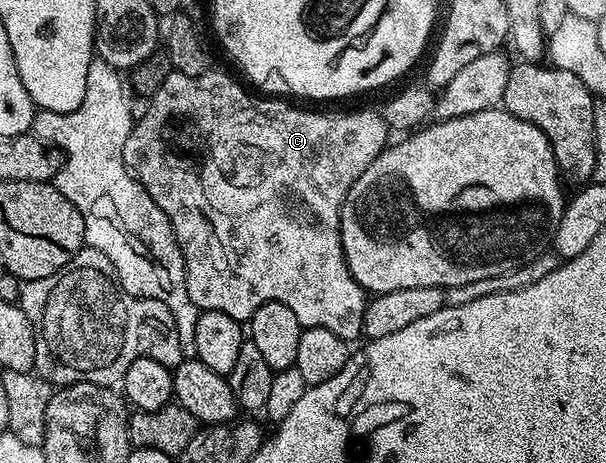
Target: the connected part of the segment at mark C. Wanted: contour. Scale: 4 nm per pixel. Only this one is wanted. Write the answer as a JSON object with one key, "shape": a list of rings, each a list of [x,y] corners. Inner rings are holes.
{"shape":[[[173,70],[166,78],[166,82],[162,82],[159,90],[147,101],[148,109],[144,112],[144,117],[137,119],[132,125],[132,133],[130,138],[126,138],[126,146],[124,147],[124,164],[129,172],[139,180],[140,185],[147,190],[150,198],[154,198],[154,202],[168,216],[168,221],[172,223],[172,229],[176,235],[176,241],[180,244],[180,249],[184,255],[184,269],[186,270],[186,290],[190,294],[190,298],[194,301],[197,308],[209,312],[210,310],[218,310],[222,314],[230,314],[230,318],[241,322],[251,321],[254,310],[258,310],[258,306],[262,306],[266,302],[273,300],[274,302],[282,302],[286,306],[290,306],[290,310],[294,310],[294,318],[298,318],[301,329],[306,328],[325,328],[334,334],[338,334],[338,338],[355,342],[362,336],[362,318],[364,311],[368,305],[369,297],[364,291],[364,287],[352,277],[348,269],[348,263],[344,257],[342,250],[342,238],[340,237],[340,211],[344,205],[346,194],[350,190],[350,186],[354,186],[354,182],[358,182],[358,178],[362,174],[362,170],[366,170],[366,166],[370,166],[370,162],[374,162],[374,158],[378,158],[378,154],[383,152],[389,143],[390,129],[383,115],[379,111],[376,112],[307,112],[304,108],[295,108],[292,104],[287,104],[284,100],[263,100],[260,96],[251,96],[238,81],[232,76],[227,76],[224,72],[216,72],[217,70],[209,70],[203,72],[200,76],[187,76],[181,72]]]}

